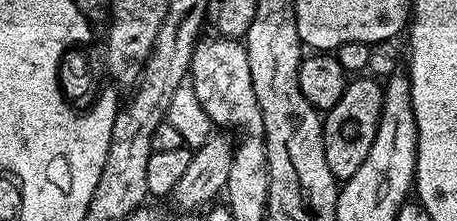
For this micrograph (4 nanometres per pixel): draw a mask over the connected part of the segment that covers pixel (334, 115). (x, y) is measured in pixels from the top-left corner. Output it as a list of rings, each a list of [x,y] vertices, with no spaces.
[[[363,74],[352,79],[341,94],[337,106],[330,108],[323,116],[325,162],[329,162],[329,170],[333,170],[335,179],[339,182],[353,178],[353,174],[361,170],[361,162],[369,158],[369,150],[377,138],[385,88],[382,83],[378,84],[369,77],[370,75]]]

